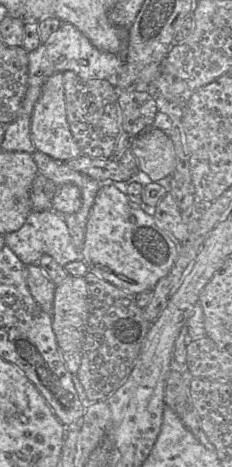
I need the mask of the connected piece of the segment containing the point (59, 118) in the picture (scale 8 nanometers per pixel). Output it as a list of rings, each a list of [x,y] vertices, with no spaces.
[[[62,72],[51,75],[44,83],[31,118],[31,140],[37,150],[58,161],[68,161],[82,155],[69,127],[65,105]]]

